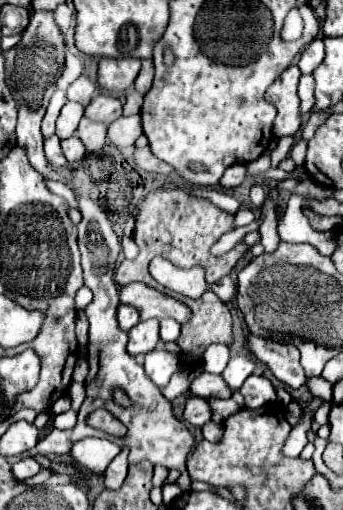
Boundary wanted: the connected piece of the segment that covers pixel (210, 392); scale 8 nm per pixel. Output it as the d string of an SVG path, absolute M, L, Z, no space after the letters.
M202 372L190 384L190 390L194 396L200 396L200 398L230 398L232 396L232 390L228 390L224 380L210 372Z

